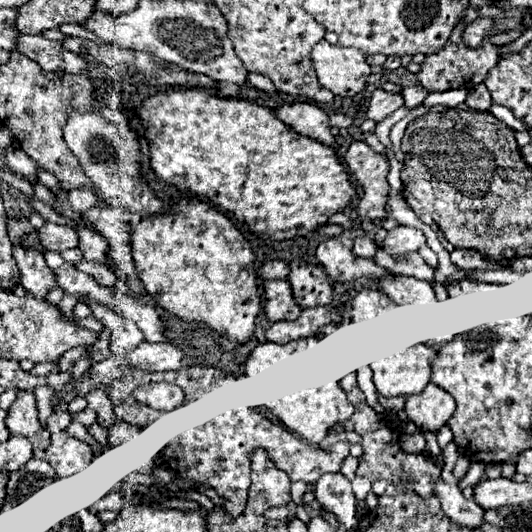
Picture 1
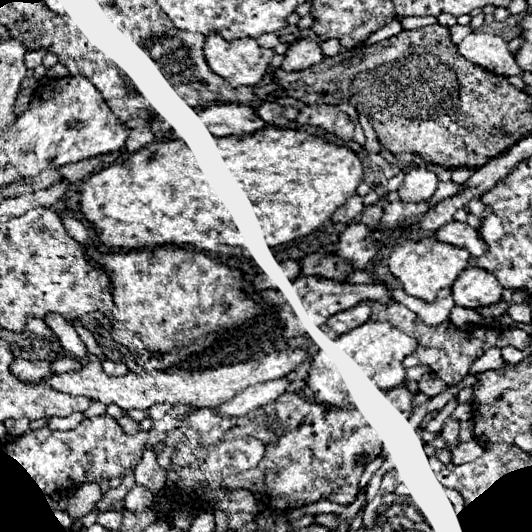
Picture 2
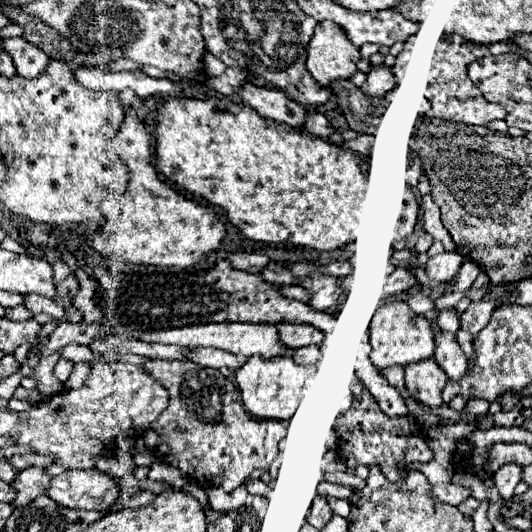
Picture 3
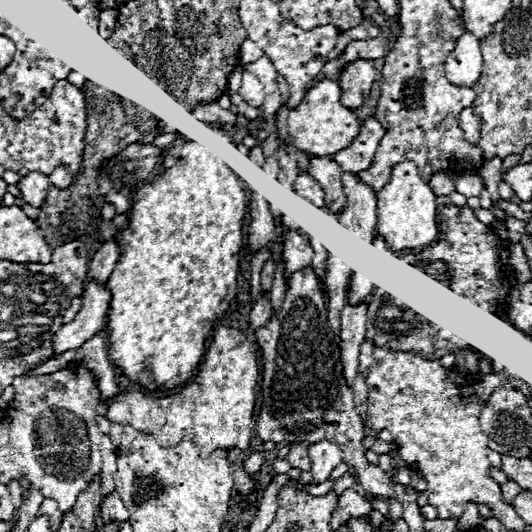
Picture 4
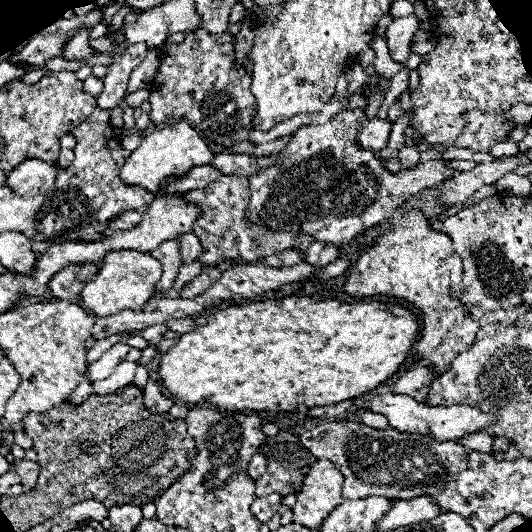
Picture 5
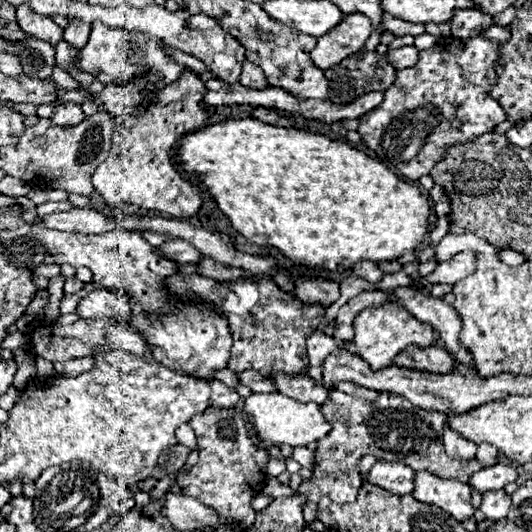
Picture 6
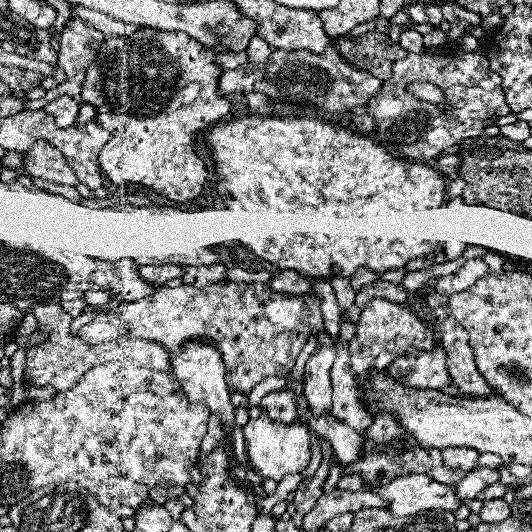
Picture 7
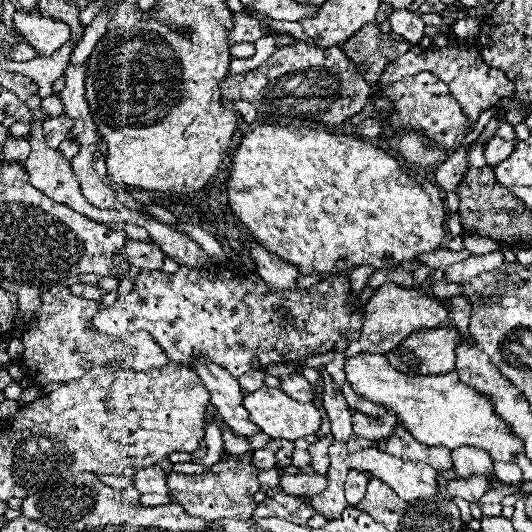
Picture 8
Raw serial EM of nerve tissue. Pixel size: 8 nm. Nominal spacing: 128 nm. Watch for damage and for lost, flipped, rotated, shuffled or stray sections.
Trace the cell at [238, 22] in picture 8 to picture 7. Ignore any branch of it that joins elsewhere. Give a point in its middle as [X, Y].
[217, 24]

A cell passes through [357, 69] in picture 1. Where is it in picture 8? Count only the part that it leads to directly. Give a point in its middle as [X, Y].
[356, 1]

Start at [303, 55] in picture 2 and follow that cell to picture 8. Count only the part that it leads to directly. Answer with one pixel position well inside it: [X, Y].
[411, 26]

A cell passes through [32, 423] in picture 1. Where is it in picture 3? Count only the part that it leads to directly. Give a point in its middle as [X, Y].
[32, 483]

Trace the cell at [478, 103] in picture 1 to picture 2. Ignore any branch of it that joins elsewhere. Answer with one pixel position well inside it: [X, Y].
[413, 23]

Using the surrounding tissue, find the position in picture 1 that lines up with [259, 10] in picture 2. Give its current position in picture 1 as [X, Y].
[383, 30]

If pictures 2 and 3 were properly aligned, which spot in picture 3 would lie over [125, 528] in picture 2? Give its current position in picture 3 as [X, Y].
[11, 424]

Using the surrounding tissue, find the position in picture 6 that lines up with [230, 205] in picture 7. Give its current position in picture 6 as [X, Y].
[229, 214]

